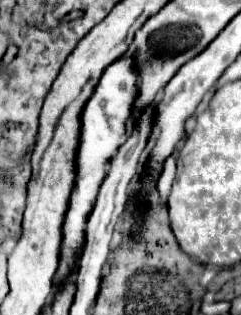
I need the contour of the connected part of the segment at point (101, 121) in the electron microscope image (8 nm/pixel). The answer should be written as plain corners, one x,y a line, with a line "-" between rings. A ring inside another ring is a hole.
123,57
115,63
111,63
93,97
87,101
83,115
81,115
81,143
77,153
77,179
71,191
69,211
65,215
63,223
63,245
61,245
61,259
59,269
55,273
55,285
61,285
67,275
71,273
71,267
77,263
77,257
81,255
81,249
85,245
85,221
93,209
93,201
97,199
97,189
101,187
101,181
107,173
109,157
121,147
125,137
125,121
129,121
131,105
137,97
137,71
133,71
135,65
129,57

